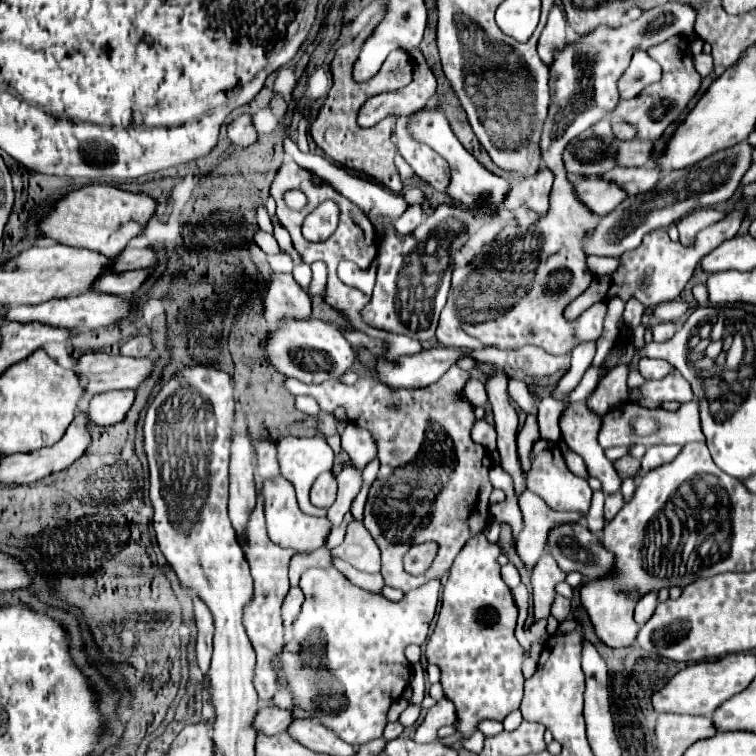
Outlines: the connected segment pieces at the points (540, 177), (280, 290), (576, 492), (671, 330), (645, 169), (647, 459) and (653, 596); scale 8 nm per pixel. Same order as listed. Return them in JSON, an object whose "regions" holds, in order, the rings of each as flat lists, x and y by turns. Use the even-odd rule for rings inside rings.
{"regions":[[[540,168,542,172,530,176,530,178,524,178,522,182,516,182,512,184,510,192,508,192,508,198,504,202,504,208,506,210,514,210,518,206,524,206,524,208,530,208,538,214,546,214,548,210,548,202,550,202,550,190,552,190,552,174,548,168]],[[270,274,270,288,264,292,264,316,270,328,278,328,282,320,306,320,312,316,310,296,296,284,292,274]],[[550,440,534,442,530,458,532,458,532,470,528,474,528,490,530,492,538,494,546,504,552,504,554,510,588,514,590,500,592,500,592,488,588,486,586,480,574,476,568,470,568,466,566,466,566,462,562,458,562,452,560,452,556,442,550,442]],[[662,322,662,324,656,324,652,328,654,332,654,340,656,342,664,342,664,340,670,340,674,334,676,334,676,324,674,322]],[[618,166,618,168,602,174,600,178,618,182,622,188,626,188,628,194,642,194,642,192,652,190,660,182,662,172,658,170,658,166,642,166,642,168]],[[654,446,654,448,648,448,644,458,642,458,642,470,648,472,648,470,654,470,654,468,674,460,680,450,682,450,680,446]],[[648,592,644,596,640,596,640,600,636,602,636,610,634,610,634,620,642,626,644,622,650,620,650,616,654,614,658,606,658,594,656,592]]]}

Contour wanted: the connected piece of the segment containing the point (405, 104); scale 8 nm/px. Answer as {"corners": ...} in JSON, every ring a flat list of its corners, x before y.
{"corners":[[412,52,414,58,414,80,396,92,382,92,374,98,370,98,358,114,360,126,374,126,382,118,394,114,394,116,408,116,418,112,426,106,426,102,436,92,436,76,432,74,430,66,426,64,422,52]]}

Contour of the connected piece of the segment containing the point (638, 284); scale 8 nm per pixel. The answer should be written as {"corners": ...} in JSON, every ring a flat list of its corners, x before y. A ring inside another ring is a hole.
{"corners":[[736,208,730,214,726,214,726,218,722,218,720,222,708,226,706,230,702,230,696,238,696,244,692,248,684,248,680,242,672,242,668,238,668,232,662,230,654,230,650,234,646,234,646,238,642,240,642,244,636,250,630,250,626,254,620,256,620,268,610,274,610,276,602,276,602,278,594,278,594,282,590,284,590,288,580,294,574,302,570,302,564,310,568,320,578,318,586,308,590,308,594,302,600,300,610,300,612,296,620,296,622,300,628,298,638,298,646,308,652,308,656,304,662,302,670,302,674,300,686,286,686,282,692,278,696,264,714,248,718,248,722,242,730,240,736,236,740,224,744,218,744,208]]}

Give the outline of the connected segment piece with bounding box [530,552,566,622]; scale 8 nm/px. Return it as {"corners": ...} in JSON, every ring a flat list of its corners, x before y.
{"corners":[[544,554,532,572,532,602,534,602,534,622,548,618,552,602,556,598,556,584,566,580,566,572,556,564,552,554]]}

